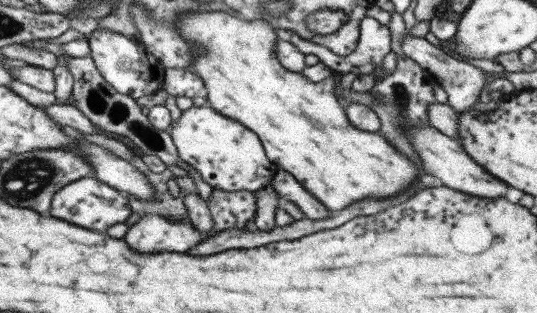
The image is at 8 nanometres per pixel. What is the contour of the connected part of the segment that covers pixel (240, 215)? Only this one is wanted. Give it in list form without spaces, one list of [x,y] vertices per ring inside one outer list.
[[[213,189],[211,197],[207,199],[207,209],[209,217],[213,221],[211,235],[217,235],[221,231],[231,231],[231,229],[245,229],[249,221],[255,221],[257,213],[257,203],[253,199],[253,193],[243,193],[243,191],[219,191]]]

